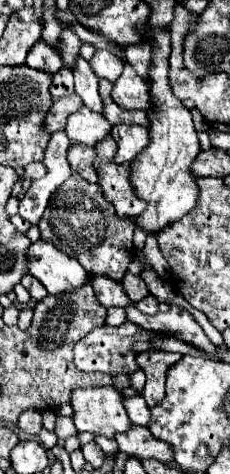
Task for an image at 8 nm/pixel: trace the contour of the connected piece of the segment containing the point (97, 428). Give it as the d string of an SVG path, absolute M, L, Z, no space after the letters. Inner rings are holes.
M113 387L75 389L71 395L71 407L77 431L89 431L109 439L113 439L115 433L127 431L131 423L121 407L121 397L123 395L113 391Z

